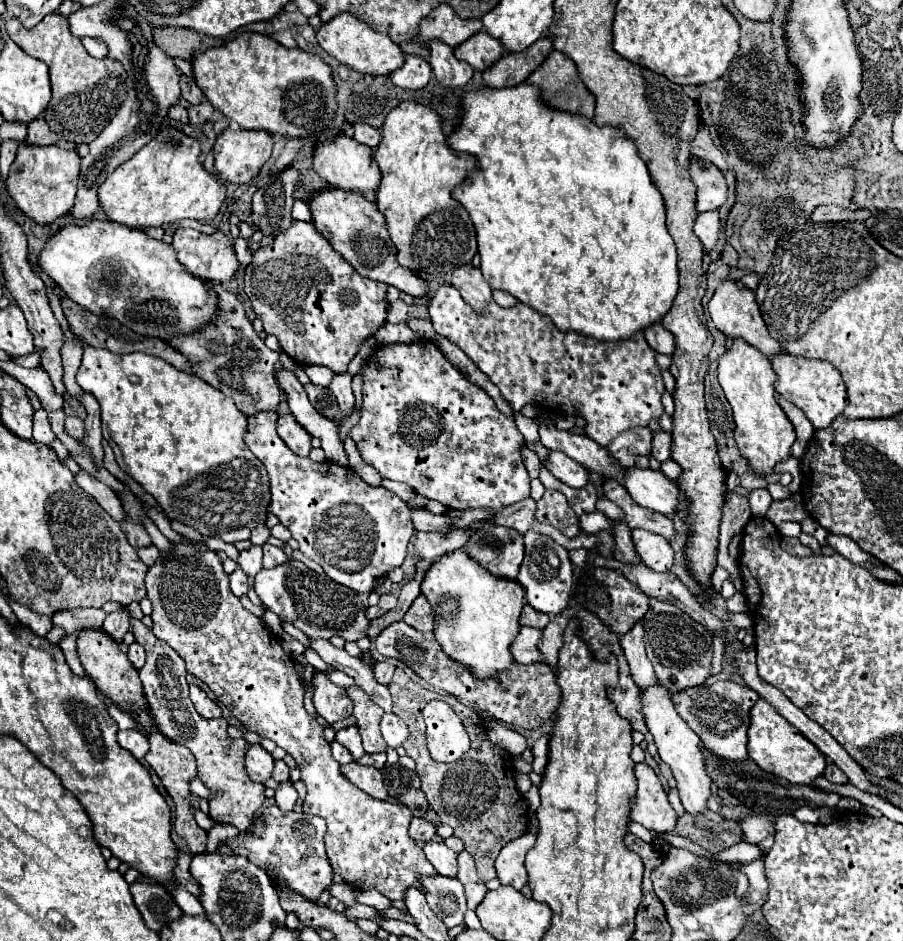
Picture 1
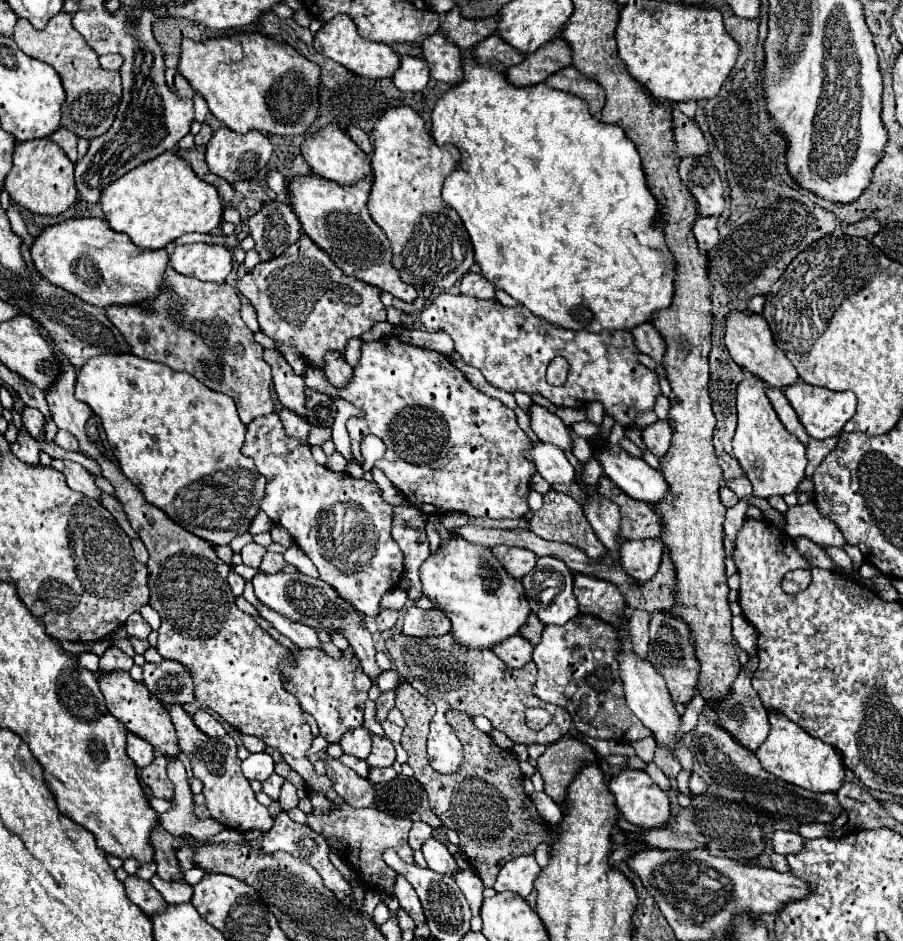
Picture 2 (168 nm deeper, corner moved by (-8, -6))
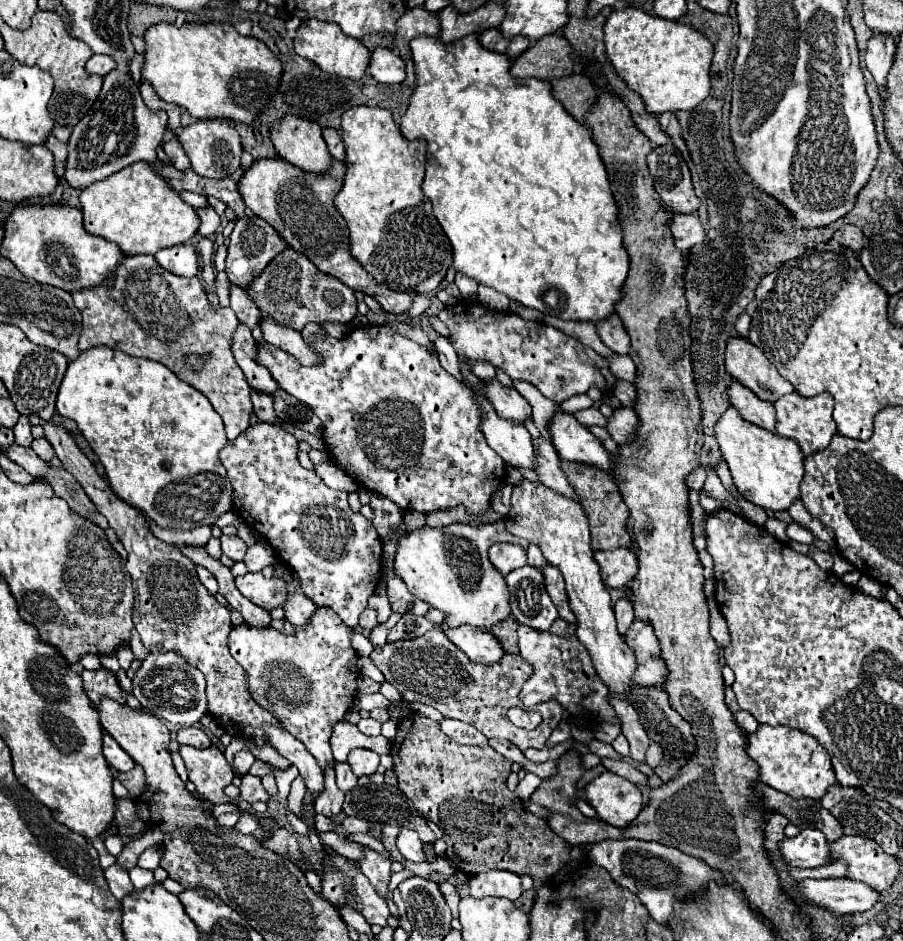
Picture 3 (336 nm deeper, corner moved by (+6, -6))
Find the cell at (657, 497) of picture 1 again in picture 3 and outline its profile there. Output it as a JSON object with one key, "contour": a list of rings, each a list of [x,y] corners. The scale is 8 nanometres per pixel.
{"contour":[[[557,410],[549,422],[549,434],[557,454],[563,460],[587,462],[603,470],[609,470],[607,450],[585,426],[581,426],[575,420],[573,414]]]}

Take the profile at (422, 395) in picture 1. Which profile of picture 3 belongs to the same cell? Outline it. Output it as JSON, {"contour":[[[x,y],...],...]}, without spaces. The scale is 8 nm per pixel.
{"contour":[[[369,324],[351,330],[343,338],[315,336],[309,348],[321,356],[315,366],[301,366],[297,358],[267,342],[255,342],[255,360],[271,372],[279,388],[305,402],[317,414],[323,424],[325,448],[335,464],[339,462],[361,486],[389,498],[401,510],[429,514],[463,504],[469,514],[481,514],[491,508],[489,498],[505,478],[505,462],[501,462],[479,430],[481,410],[471,390],[441,368],[433,342],[421,346],[391,326]]]}

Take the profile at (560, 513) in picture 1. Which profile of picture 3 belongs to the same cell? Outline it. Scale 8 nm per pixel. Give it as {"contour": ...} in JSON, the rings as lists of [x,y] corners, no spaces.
{"contour":[[[521,480],[513,486],[511,510],[505,516],[507,530],[513,536],[525,538],[539,546],[545,560],[555,566],[565,578],[565,590],[569,596],[569,606],[577,616],[577,638],[587,646],[597,674],[607,684],[609,690],[625,696],[631,684],[631,674],[635,670],[635,654],[623,642],[615,628],[615,614],[611,608],[609,592],[601,580],[599,566],[593,558],[589,540],[589,522],[581,504],[573,498],[565,498],[543,484]]]}

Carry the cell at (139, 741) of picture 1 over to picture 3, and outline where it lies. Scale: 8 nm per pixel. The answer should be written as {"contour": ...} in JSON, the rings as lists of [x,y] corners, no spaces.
{"contour":[[[105,734],[103,738],[103,756],[107,758],[109,766],[113,766],[119,772],[129,772],[135,766],[133,758],[109,734]]]}

